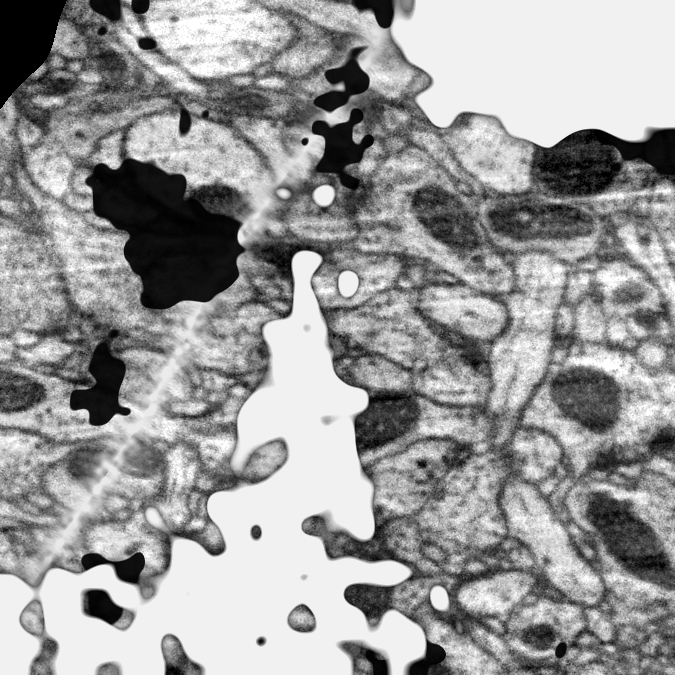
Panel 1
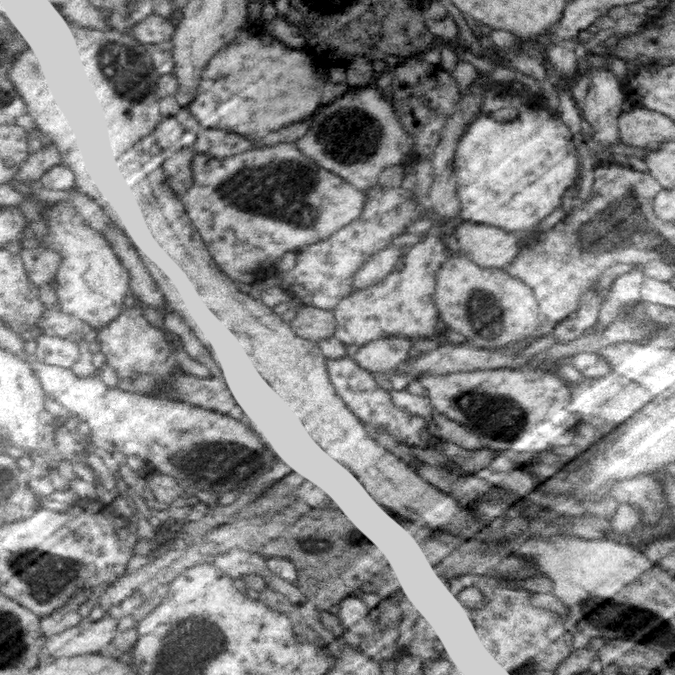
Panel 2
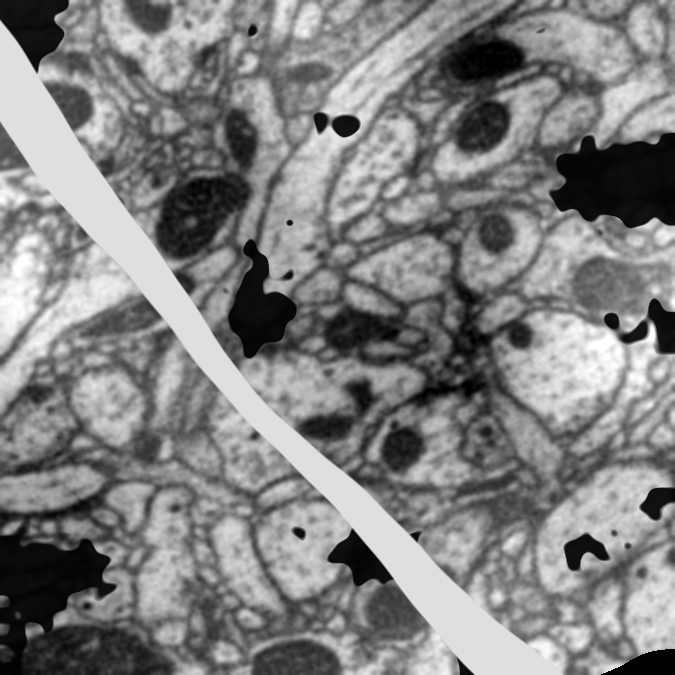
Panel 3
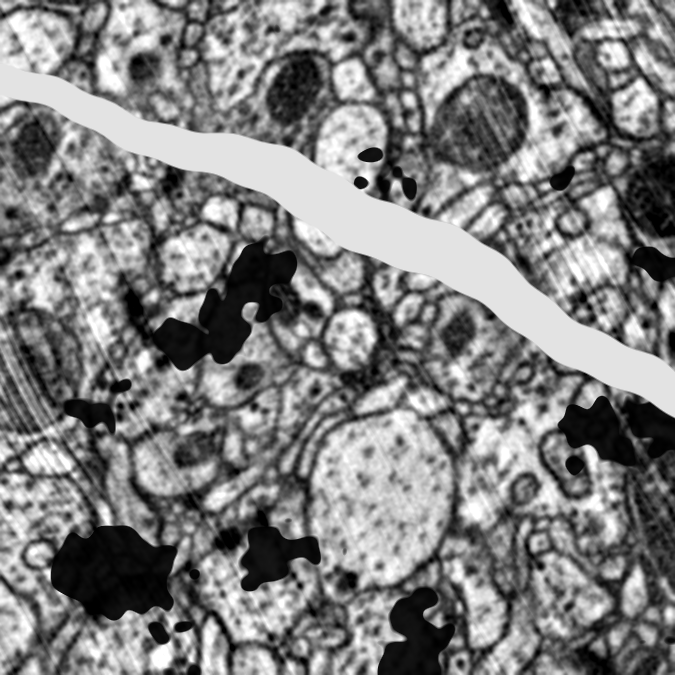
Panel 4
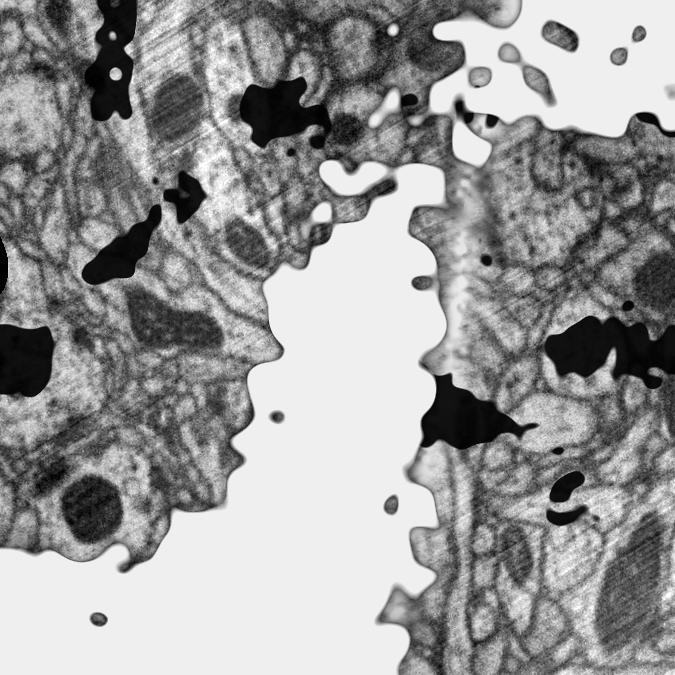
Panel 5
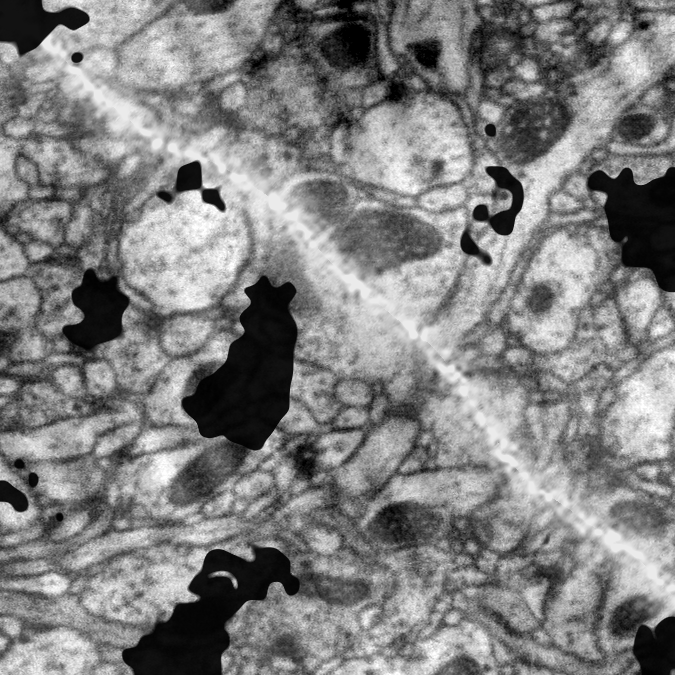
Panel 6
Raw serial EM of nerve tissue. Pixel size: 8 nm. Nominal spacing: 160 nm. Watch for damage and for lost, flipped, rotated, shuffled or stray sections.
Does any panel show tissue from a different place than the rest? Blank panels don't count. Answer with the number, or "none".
4

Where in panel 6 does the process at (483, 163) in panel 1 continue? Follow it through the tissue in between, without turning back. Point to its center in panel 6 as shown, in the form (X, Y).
(415, 142)

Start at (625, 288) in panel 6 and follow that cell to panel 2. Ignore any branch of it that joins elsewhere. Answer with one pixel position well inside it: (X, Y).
(2, 281)

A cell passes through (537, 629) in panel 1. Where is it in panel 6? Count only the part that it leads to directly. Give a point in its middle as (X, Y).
(649, 525)

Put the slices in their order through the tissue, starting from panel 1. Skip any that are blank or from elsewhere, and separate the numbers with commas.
1, 5, 3, 2, 6

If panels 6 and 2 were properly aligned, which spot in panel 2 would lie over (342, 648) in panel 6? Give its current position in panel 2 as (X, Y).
(310, 592)

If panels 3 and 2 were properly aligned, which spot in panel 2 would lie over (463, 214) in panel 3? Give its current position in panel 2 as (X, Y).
(461, 346)

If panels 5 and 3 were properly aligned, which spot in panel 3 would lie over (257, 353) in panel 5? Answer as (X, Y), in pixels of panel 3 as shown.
(245, 225)

